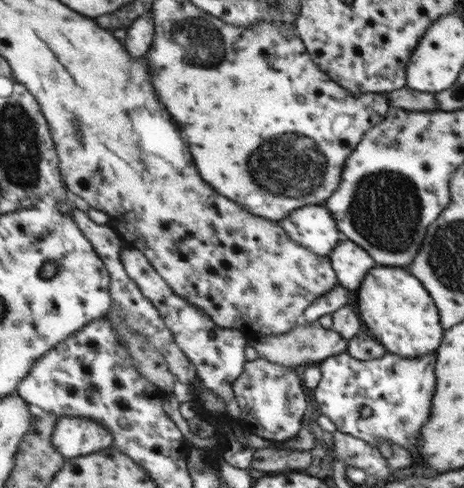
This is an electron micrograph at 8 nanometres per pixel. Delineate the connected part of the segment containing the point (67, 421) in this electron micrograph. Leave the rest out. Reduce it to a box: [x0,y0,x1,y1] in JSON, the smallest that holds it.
[52,416,113,458]

